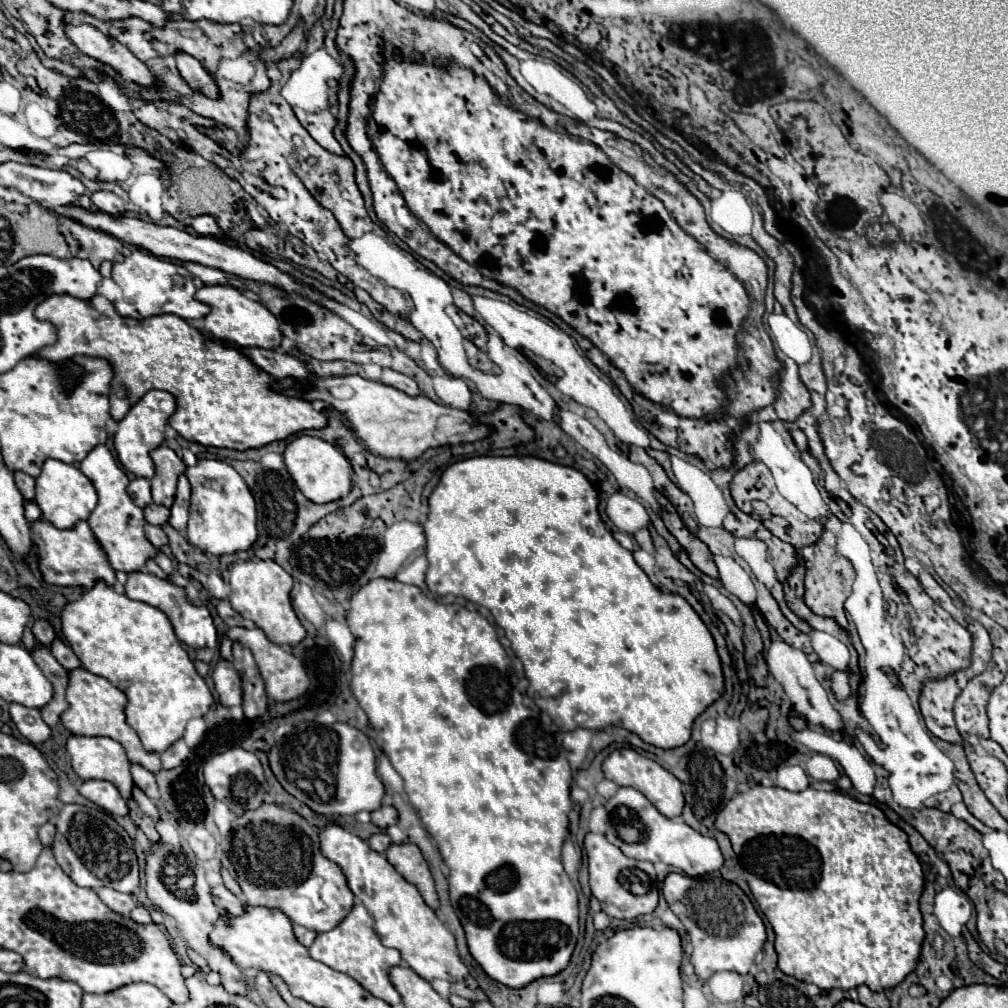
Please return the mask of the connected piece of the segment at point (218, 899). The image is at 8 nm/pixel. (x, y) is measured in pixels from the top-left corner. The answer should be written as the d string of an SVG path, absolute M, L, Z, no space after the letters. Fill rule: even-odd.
M214 886L212 888L212 900L220 910L230 912L232 916L240 916L244 912L244 904L226 888L226 886Z

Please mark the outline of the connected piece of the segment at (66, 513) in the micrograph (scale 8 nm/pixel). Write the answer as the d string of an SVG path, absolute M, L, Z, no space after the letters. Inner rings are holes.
M48 458L36 478L36 504L42 510L42 518L52 522L56 528L72 528L78 520L86 520L96 508L96 490L92 482L72 464Z

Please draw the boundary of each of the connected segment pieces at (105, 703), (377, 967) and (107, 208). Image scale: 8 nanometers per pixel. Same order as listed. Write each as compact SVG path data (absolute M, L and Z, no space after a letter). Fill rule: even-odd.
M74 668L68 680L68 688L66 688L66 702L68 702L68 710L64 710L60 714L60 722L62 726L78 736L108 736L116 742L120 742L126 750L126 756L130 762L136 762L140 766L144 766L150 772L158 772L162 770L162 762L160 756L150 754L144 750L138 734L126 724L124 718L124 706L126 706L126 694L122 690L118 690L116 686L112 686L106 678L96 676L92 672L88 672L86 668Z
M356 904L352 908L352 912L334 930L318 934L316 940L312 942L312 946L308 948L308 952L314 960L324 962L326 966L330 966L334 970L352 976L362 988L366 988L372 996L384 1000L386 1004L390 1004L390 1006L400 1004L402 998L388 978L388 970L402 962L400 952L394 948L386 948L380 942L380 936L374 932L374 920L362 904Z
M92 192L90 198L92 198L92 202L94 202L102 212L106 212L106 214L116 216L116 214L124 214L124 212L126 212L124 202L122 202L116 194L112 194L112 192Z

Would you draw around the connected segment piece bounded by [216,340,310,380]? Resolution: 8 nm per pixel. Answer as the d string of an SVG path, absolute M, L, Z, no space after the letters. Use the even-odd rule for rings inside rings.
M216 340L226 348L236 348L238 352L242 352L246 358L252 360L252 364L256 364L260 370L268 372L272 378L284 378L284 376L292 376L298 380L306 380L310 376L308 368L294 356L278 352L278 350L262 350L262 348L238 348L236 344L230 344L226 340Z

